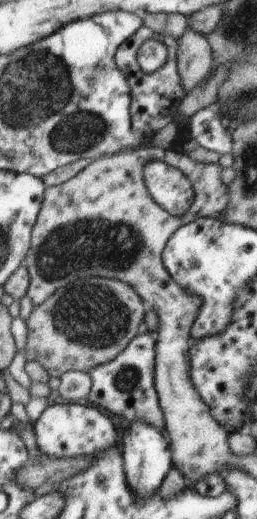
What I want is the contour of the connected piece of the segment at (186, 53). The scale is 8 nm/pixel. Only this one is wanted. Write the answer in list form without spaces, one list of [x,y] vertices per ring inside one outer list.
[[[189,26],[179,41],[179,72],[187,92],[196,88],[210,74],[213,48],[209,38]]]

